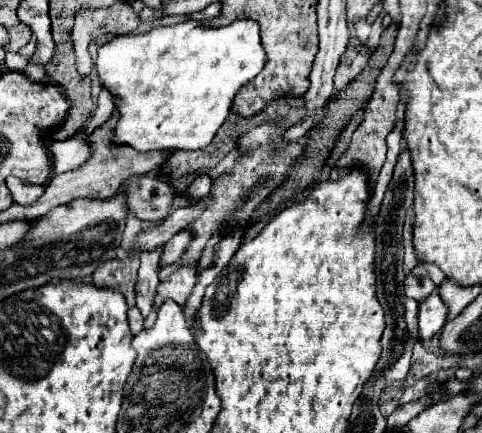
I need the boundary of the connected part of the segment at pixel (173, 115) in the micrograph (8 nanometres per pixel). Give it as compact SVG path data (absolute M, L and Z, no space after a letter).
M240 19L220 29L204 27L200 21L184 21L170 27L154 27L144 35L114 37L98 49L94 63L98 81L110 91L120 115L112 143L130 145L142 153L176 149L196 151L208 147L226 121L234 95L262 71L264 63L266 53L260 45L260 27L250 19Z

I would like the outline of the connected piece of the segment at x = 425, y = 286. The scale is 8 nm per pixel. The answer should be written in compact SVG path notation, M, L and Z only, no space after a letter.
M408 273L406 275L406 281L404 281L404 293L416 301L422 301L426 299L432 291L436 289L436 285L432 283L430 277L422 277L418 279L414 273Z

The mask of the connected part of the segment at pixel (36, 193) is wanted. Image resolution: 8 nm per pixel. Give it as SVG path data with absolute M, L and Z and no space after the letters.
M8 177L6 179L6 185L8 185L10 193L12 193L14 203L18 203L18 205L30 205L30 203L34 203L44 193L44 187L42 185L24 183L18 177Z

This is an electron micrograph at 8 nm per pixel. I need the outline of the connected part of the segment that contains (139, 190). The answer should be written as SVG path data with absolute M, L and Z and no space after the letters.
M134 177L122 185L128 211L142 221L162 221L172 205L172 185L160 177Z

